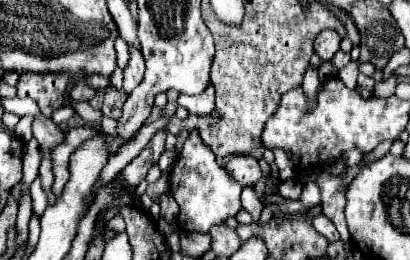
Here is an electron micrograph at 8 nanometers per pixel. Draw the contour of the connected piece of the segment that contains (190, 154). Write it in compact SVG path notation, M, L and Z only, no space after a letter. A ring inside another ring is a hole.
M191 133L185 141L175 167L171 169L171 195L179 203L179 227L183 231L207 233L211 225L225 221L225 217L235 215L241 209L241 185L235 183L223 165L217 163L210 147L203 143L199 133Z

